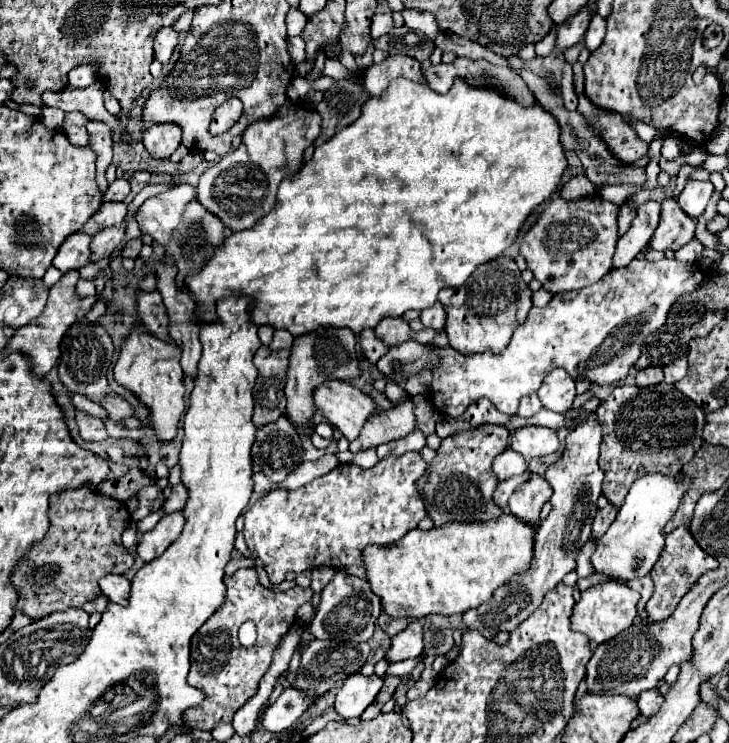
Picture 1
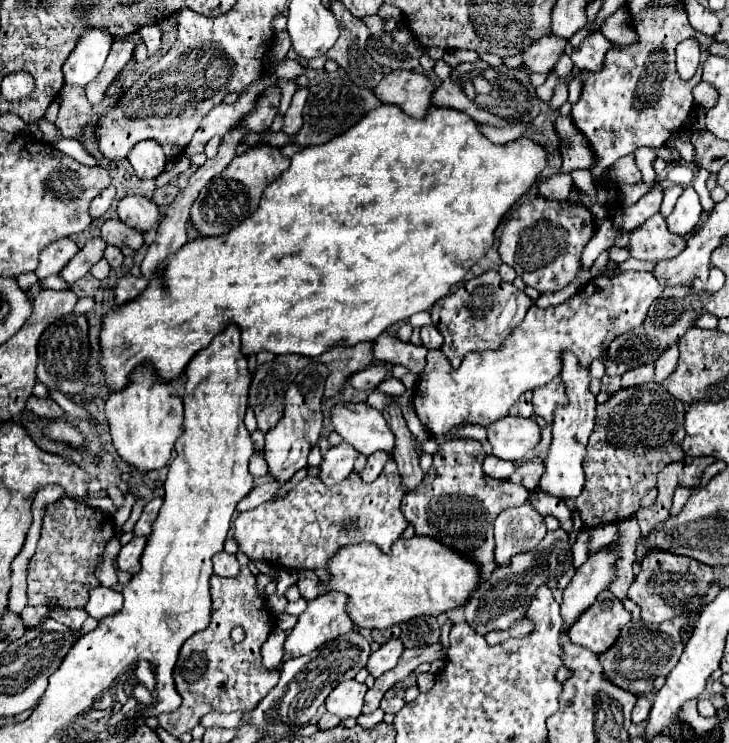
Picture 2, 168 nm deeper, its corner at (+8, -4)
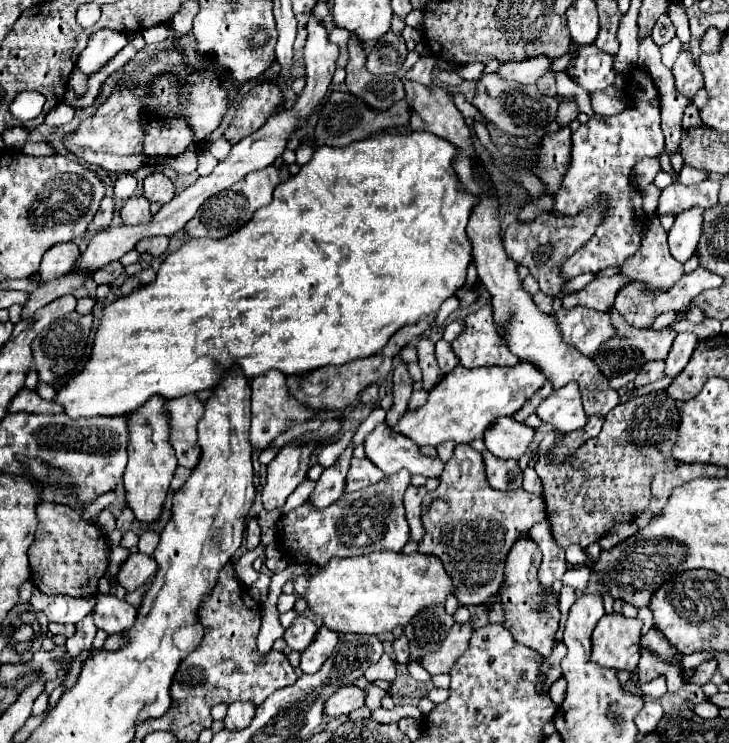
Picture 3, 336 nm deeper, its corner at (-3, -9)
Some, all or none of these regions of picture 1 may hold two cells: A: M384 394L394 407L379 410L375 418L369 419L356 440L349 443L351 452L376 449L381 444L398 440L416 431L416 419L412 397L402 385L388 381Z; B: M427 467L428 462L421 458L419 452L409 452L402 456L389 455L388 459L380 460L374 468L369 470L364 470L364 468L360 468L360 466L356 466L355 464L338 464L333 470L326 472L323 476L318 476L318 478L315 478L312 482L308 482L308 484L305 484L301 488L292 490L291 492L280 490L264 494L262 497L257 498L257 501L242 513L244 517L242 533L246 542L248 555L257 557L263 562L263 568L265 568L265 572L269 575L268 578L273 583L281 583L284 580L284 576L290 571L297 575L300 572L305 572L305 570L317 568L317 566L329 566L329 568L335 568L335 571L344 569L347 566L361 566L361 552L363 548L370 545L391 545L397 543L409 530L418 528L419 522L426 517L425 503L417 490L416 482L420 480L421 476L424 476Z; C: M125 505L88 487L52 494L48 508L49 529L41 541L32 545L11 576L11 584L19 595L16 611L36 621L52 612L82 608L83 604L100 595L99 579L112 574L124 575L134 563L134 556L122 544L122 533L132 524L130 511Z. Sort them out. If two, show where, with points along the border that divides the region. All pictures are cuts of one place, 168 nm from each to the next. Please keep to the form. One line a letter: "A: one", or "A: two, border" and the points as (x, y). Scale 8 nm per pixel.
A: one
B: one
C: one

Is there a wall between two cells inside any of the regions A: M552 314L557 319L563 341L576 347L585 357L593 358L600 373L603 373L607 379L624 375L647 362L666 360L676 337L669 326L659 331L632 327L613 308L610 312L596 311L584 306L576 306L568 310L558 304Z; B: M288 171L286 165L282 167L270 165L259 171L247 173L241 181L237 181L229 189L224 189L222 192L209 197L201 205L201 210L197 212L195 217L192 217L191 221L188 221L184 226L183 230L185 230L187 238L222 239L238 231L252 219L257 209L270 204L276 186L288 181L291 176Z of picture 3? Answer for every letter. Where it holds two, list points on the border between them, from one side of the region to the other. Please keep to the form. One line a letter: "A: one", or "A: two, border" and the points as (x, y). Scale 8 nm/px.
A: two, border (610, 312), (610, 322), (615, 332), (598, 348), (593, 357)
B: one

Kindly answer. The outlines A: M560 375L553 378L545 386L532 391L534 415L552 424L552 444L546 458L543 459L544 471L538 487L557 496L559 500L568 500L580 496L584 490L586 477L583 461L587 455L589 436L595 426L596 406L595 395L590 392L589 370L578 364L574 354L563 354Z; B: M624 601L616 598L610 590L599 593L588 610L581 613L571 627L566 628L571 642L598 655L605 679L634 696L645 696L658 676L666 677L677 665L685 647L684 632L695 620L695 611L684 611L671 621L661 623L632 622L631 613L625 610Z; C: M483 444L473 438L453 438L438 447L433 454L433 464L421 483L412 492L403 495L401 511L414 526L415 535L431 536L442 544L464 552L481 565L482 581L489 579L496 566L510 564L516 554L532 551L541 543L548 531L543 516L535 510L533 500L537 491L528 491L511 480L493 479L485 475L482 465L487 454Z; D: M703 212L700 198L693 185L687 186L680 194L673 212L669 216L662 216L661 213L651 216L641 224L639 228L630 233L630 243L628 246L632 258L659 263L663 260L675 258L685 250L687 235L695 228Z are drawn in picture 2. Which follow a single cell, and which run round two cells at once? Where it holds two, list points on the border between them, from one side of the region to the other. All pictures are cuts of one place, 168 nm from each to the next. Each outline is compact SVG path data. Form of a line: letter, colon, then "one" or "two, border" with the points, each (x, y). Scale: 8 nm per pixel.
A: two, border (560, 375), (567, 402), (562, 408), (558, 408), (554, 412), (552, 423)
B: two, border (630, 622), (620, 630), (609, 647), (598, 655)
C: two, border (529, 491), (524, 502), (506, 507), (493, 521), (493, 556), (498, 564)
D: two, border (666, 216), (666, 225), (670, 231), (686, 235)

